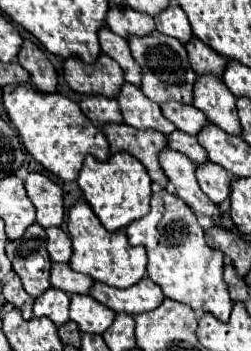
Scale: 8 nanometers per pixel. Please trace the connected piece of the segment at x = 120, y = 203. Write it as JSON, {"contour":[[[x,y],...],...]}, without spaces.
{"contour":[[[87,155],[77,183],[87,203],[91,205],[95,215],[101,219],[107,231],[125,229],[131,221],[149,213],[151,179],[145,167],[141,167],[141,163],[133,159],[133,155],[109,155],[105,163],[101,163],[99,159],[93,159],[93,155]]]}

